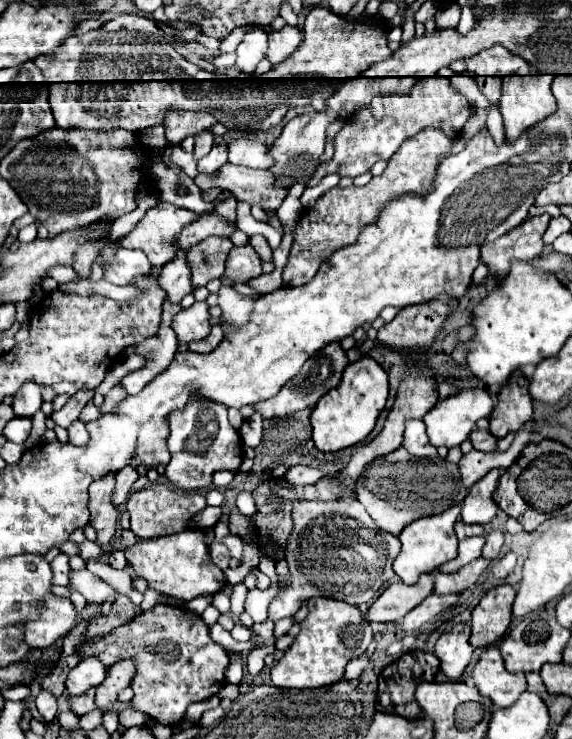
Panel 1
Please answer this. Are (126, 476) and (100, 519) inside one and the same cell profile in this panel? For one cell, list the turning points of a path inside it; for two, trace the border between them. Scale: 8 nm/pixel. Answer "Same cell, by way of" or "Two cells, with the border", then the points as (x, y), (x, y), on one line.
Two cells, with the border (116, 473), (116, 486), (114, 496), (112, 497), (112, 503), (117, 507)

